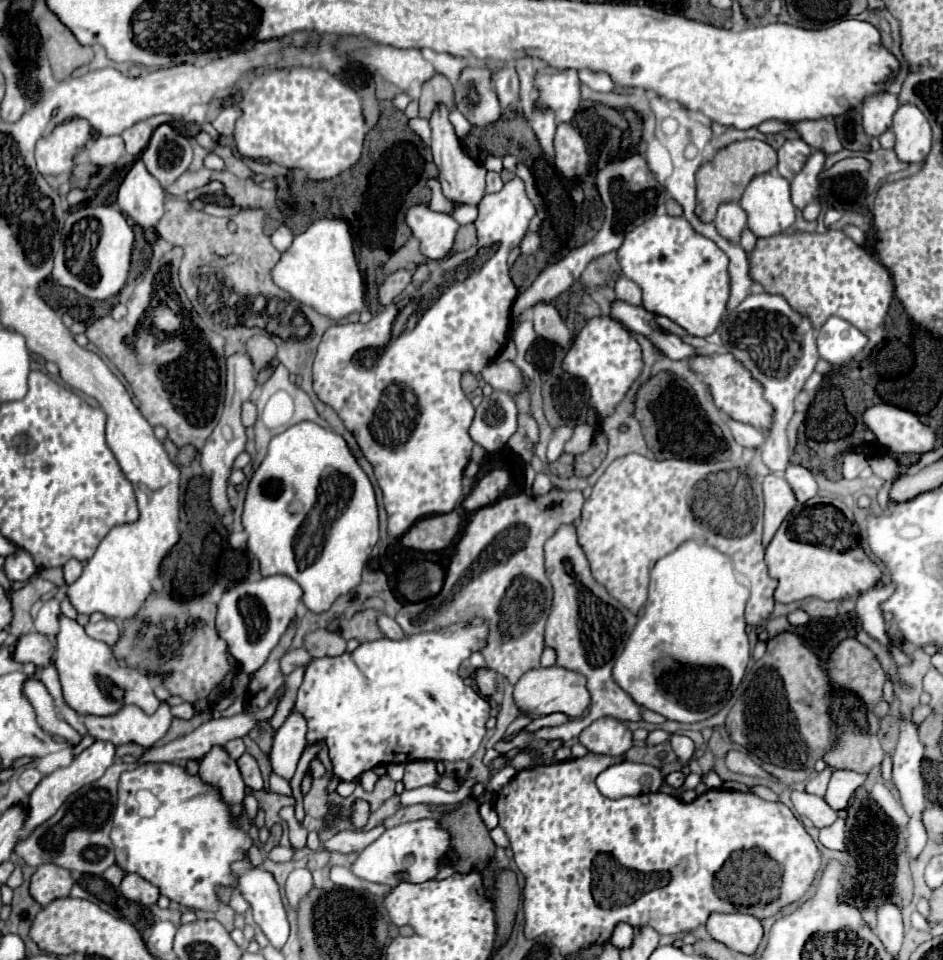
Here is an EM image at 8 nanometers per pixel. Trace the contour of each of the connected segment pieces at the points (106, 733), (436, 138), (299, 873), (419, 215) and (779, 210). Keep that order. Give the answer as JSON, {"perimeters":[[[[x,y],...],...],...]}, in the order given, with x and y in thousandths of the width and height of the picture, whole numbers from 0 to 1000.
{"perimeters":[[[[172,731],[172,735],[161,744],[153,744],[146,735],[131,735],[127,744],[106,748],[106,746],[89,746],[89,754],[93,765],[102,771],[127,775],[146,775],[151,779],[163,777],[180,758],[180,733]]],[[[464,110],[456,123],[456,131],[458,131],[458,163],[460,169],[467,177],[467,192],[469,192],[469,200],[475,208],[479,208],[481,213],[498,213],[505,215],[509,210],[509,206],[513,204],[513,181],[515,175],[505,171],[498,163],[492,160],[488,146],[484,144],[479,129],[475,127],[475,115],[473,110]]],[[[324,904],[312,906],[312,908],[305,913],[303,923],[301,923],[303,935],[305,935],[308,944],[314,948],[316,942],[318,942],[318,938],[320,938],[331,925],[333,925],[333,921],[331,921],[331,910],[329,910],[329,906],[324,906]]],[[[441,213],[431,221],[431,233],[445,250],[448,265],[464,271],[475,265],[486,240],[486,231],[473,223],[458,221],[452,213]]],[[[812,179],[797,185],[793,196],[789,198],[785,215],[793,223],[793,240],[797,240],[804,248],[817,248],[829,244],[834,238],[842,233],[844,217],[838,208],[838,192],[834,185],[827,185],[827,181],[823,179]]]]}

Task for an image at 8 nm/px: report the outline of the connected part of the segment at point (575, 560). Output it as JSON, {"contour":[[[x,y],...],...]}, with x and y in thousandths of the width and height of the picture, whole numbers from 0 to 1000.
{"contour":[[[609,546],[596,548],[577,569],[579,573],[579,598],[587,613],[587,627],[579,648],[577,669],[581,675],[590,677],[590,692],[609,700],[615,700],[624,708],[624,721],[628,727],[626,742],[619,750],[602,750],[596,756],[575,758],[566,767],[577,771],[607,771],[632,748],[649,746],[662,752],[679,752],[681,738],[653,715],[649,708],[649,694],[655,681],[662,677],[664,663],[670,660],[674,652],[674,640],[670,640],[660,627],[649,623],[641,610],[636,610],[628,598],[619,573],[611,563]]]}

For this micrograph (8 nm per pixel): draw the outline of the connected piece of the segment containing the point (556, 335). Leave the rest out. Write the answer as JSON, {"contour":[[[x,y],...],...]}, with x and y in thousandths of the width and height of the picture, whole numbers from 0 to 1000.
{"contour":[[[577,315],[568,317],[564,321],[564,335],[566,335],[566,344],[573,352],[594,358],[596,363],[604,360],[607,348],[585,317],[577,317]]]}

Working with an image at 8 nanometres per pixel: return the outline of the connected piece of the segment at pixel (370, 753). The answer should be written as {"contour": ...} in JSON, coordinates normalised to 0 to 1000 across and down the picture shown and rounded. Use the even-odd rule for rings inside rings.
{"contour":[[[505,644],[501,648],[488,648],[469,654],[464,658],[439,660],[428,667],[403,665],[382,671],[375,679],[365,679],[354,685],[333,685],[327,690],[322,708],[316,717],[312,742],[320,744],[327,752],[327,775],[344,773],[352,792],[352,808],[348,825],[356,825],[361,815],[375,815],[384,804],[399,800],[401,796],[431,796],[439,792],[496,792],[509,777],[515,765],[515,750],[520,746],[520,733],[503,717],[492,715],[486,704],[488,692],[515,669],[517,652]]]}

